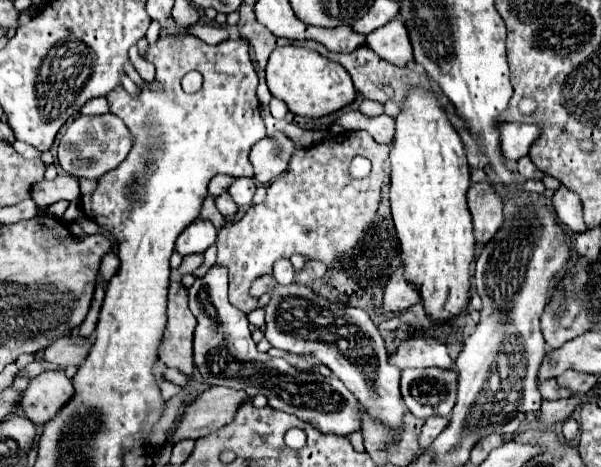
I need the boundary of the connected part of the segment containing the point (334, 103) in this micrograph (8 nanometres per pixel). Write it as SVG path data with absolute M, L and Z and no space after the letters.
M294 45L278 47L276 51L272 51L268 65L266 65L266 81L268 81L270 93L276 99L284 101L294 115L312 117L312 119L320 119L324 115L330 115L350 103L354 103L354 99L358 95L358 91L356 91L350 75L346 75L344 67L322 57L320 53L316 53L312 49L294 47Z

